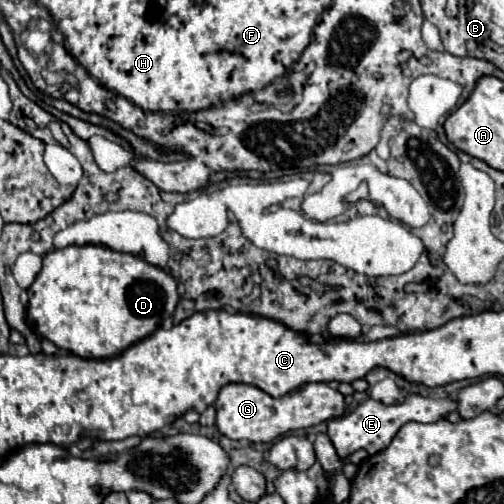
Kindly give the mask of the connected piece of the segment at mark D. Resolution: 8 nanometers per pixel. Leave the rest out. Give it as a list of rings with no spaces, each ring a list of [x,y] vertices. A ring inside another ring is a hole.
[[[74,244],[62,250],[50,250],[42,258],[42,270],[36,276],[34,284],[28,288],[26,318],[38,336],[48,338],[60,350],[88,360],[98,360],[118,356],[126,348],[130,348],[130,344],[136,344],[138,340],[150,336],[162,324],[162,320],[174,314],[178,298],[178,284],[166,270],[148,264],[138,256],[120,254],[106,246]]]

